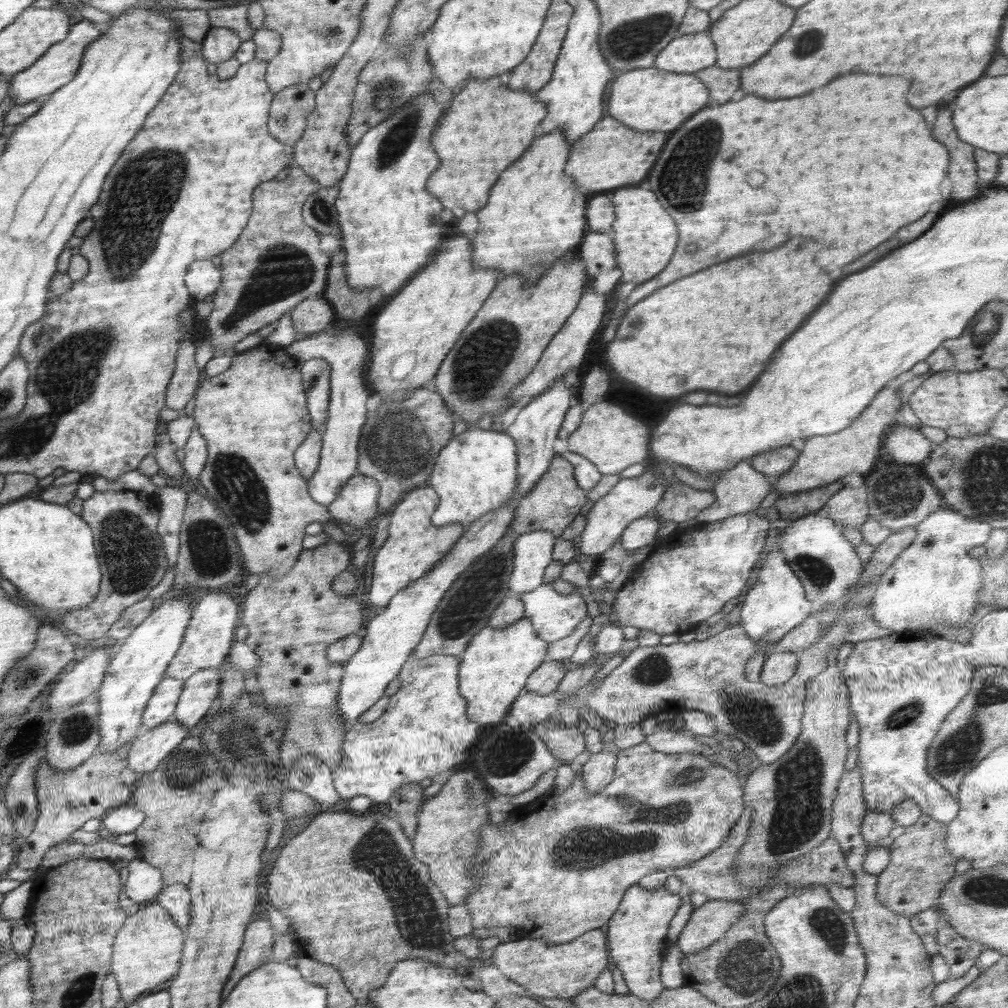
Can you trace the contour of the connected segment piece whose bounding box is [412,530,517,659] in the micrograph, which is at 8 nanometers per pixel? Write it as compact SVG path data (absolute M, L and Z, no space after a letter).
M508 532L484 556L476 558L468 570L458 575L450 588L440 599L436 610L430 617L428 626L412 652L415 659L426 658L433 654L458 656L468 646L475 634L489 624L490 615L504 599L509 590L508 581L512 574L512 557L514 557L514 537Z

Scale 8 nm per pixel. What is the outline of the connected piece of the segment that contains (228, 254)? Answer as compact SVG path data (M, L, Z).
M294 166L288 170L283 180L278 181L273 178L261 182L255 189L253 212L248 225L232 248L219 254L221 283L211 297L214 308L209 317L203 320L203 336L212 342L216 354L234 348L237 342L268 326L269 323L276 323L284 314L291 312L294 306L300 305L302 300L310 296L321 297L326 288L324 284L326 284L326 272L329 272L330 258L318 248L319 232L304 223L303 215L300 213L305 198L318 187L319 184L312 177L309 177L300 167Z

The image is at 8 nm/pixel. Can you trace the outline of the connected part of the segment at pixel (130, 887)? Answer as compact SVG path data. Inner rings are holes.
M138 856L129 862L128 880L124 892L130 900L141 905L155 902L162 887L163 880L159 868Z

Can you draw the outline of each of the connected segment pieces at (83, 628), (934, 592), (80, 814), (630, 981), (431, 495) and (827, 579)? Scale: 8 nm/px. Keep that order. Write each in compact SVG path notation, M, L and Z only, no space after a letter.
M146 491L96 492L83 500L80 517L89 523L93 532L94 546L101 570L101 583L93 604L85 608L69 610L62 618L63 626L72 633L83 637L91 645L101 642L111 630L121 614L130 606L137 604L148 596L162 579L169 568L168 555L165 553L164 539L157 529L160 524L161 496L148 495Z
M944 508L929 514L918 526L914 542L894 563L879 577L877 587L870 601L870 616L882 628L890 628L894 633L902 631L930 631L938 626L969 626L975 608L979 606L979 592L982 588L982 566L978 559L968 554L971 548L982 546L994 530L986 522L978 522L975 518L968 518L955 510Z
M134 740L125 742L115 751L96 750L90 758L69 771L54 770L45 760L36 772L38 818L35 828L16 853L15 866L24 870L38 869L50 847L76 833L90 818L100 818L124 802L128 803L138 773L127 765L127 756Z
M636 883L624 893L620 906L608 920L608 932L605 933L608 960L618 967L629 992L638 998L655 1000L664 989L660 972L667 949L672 945L668 928L680 904L681 894L670 893L666 888L648 890Z
M427 484L425 487L407 493L390 515L388 536L378 549L374 558L374 574L368 596L368 606L389 605L396 594L422 576L430 573L438 561L455 545L465 527L459 522L436 528L432 526L431 516L439 507L439 496Z
M818 512L792 522L787 521L787 525L778 535L778 548L784 555L786 564L800 579L805 597L816 608L836 602L853 590L853 586L862 575L862 564L870 561L876 551L874 546L864 542L854 546L844 537L841 527L836 522L827 516L822 517Z

